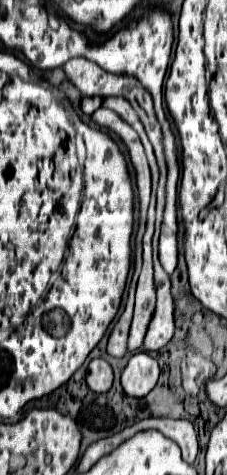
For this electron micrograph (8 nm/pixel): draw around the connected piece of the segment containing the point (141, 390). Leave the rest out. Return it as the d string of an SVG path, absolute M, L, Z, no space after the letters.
M138 351L126 363L126 367L120 375L120 383L122 383L122 389L126 395L144 397L154 389L158 375L160 375L160 367L158 367L156 359L144 351Z

